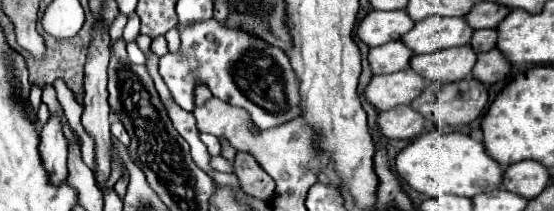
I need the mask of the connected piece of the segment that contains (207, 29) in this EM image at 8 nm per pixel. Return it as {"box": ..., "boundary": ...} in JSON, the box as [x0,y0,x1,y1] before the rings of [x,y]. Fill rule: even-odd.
{"box":[160,19,302,129],"boundary":[[[216,19],[178,27],[178,31],[182,39],[182,53],[168,53],[160,57],[160,75],[182,109],[192,111],[194,81],[200,79],[210,87],[214,97],[246,109],[260,129],[278,127],[302,115],[298,77],[294,75],[284,51],[264,43],[262,39],[254,39],[248,33],[226,29]]]}

